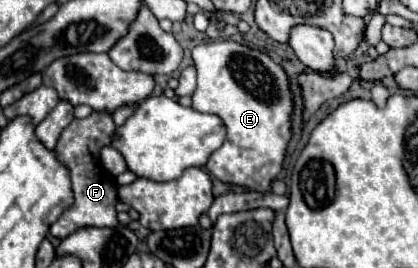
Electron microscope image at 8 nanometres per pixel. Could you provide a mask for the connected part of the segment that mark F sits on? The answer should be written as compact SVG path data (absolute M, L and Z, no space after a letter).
M91 113L85 119L73 119L57 141L57 155L71 171L75 203L51 225L51 235L65 239L81 227L117 227L117 181L99 161L99 151L115 139L115 123L111 113Z

